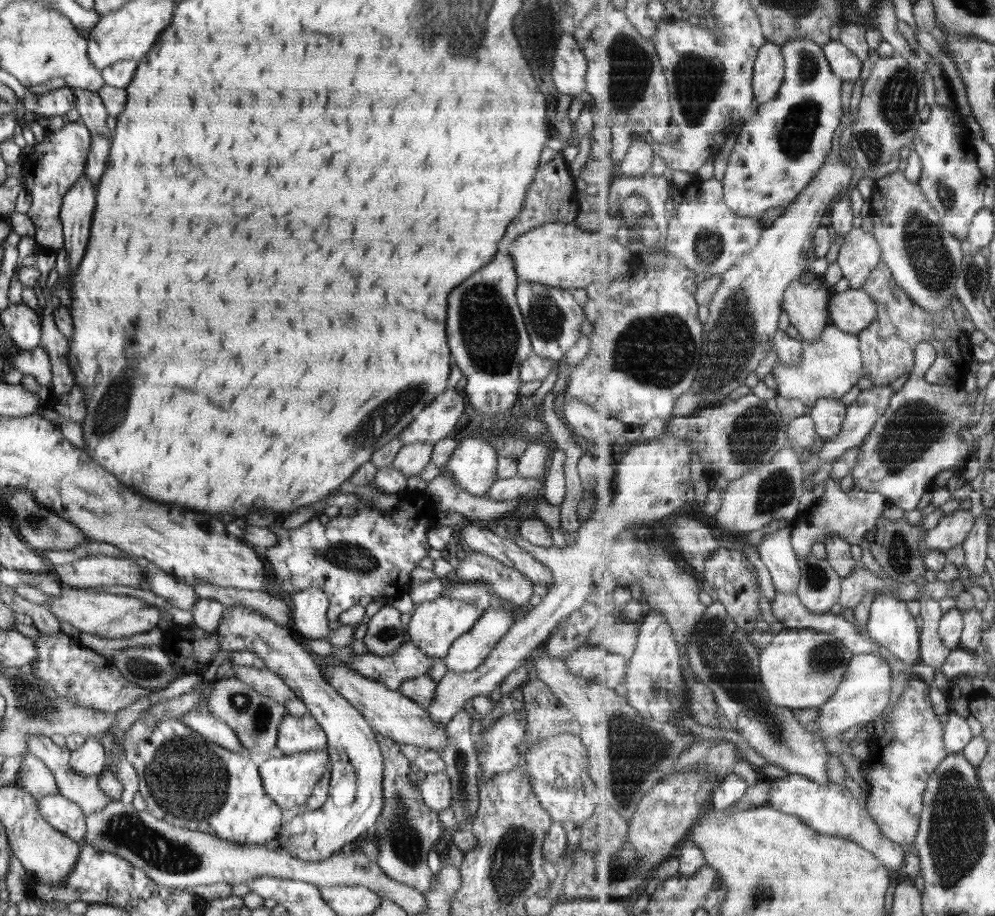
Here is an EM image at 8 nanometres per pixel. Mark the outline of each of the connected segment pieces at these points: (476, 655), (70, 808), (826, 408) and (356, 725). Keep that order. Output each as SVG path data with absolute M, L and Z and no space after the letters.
M489 608L474 627L452 644L444 662L447 672L472 672L488 658L497 642L512 628L520 615L504 608Z
M60 792L35 797L39 811L54 828L66 833L74 841L83 842L87 831L86 816L75 802Z
M837 398L820 399L811 415L815 418L821 437L824 441L829 441L845 429L849 406L846 406L844 400Z
M236 605L236 608L224 610L217 634L220 638L218 655L216 655L214 661L208 663L208 667L202 673L203 679L214 681L218 667L229 660L232 652L252 652L265 662L265 668L282 678L282 681L296 693L296 697L306 705L308 713L324 729L327 736L327 754L332 766L328 798L318 810L302 809L298 815L290 820L290 823L286 823L286 825L283 823L275 839L280 841L280 844L286 848L290 855L298 857L300 860L317 861L330 858L348 843L356 841L364 832L372 830L382 812L382 807L384 806L384 766L382 766L382 752L380 752L380 746L376 742L377 733L372 730L362 713L358 712L328 683L328 680L320 672L315 660L312 660L312 653L307 652L296 641L295 634L291 628L282 628L274 620L262 616L260 612L244 608L244 605Z

